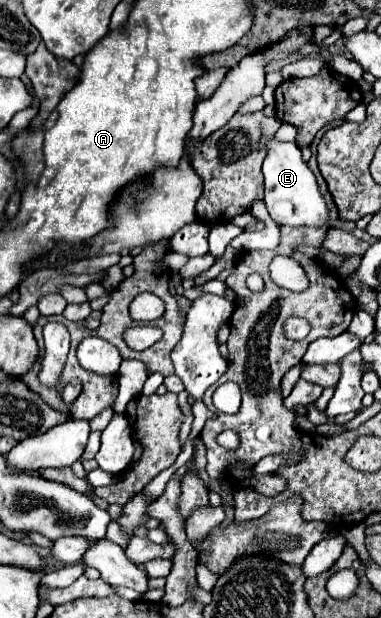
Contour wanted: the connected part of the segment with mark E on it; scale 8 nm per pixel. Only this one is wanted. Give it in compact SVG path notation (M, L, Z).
M264 136L264 142L268 142L268 156L264 158L262 172L264 172L264 202L268 208L270 218L280 226L312 226L312 228L330 228L330 210L326 206L326 200L318 188L316 176L308 168L308 164L302 160L300 148L294 142L278 142L268 136Z

